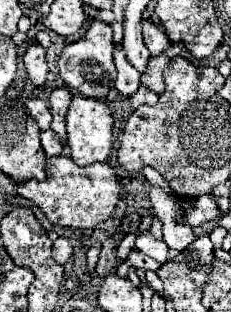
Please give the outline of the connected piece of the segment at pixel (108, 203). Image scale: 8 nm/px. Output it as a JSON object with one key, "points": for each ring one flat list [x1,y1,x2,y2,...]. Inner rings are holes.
{"points":[[53,156,47,162,47,180,17,184,17,194,35,202,49,222,69,228,93,228,107,220,119,198,119,180,109,164,77,166,69,156]]}

